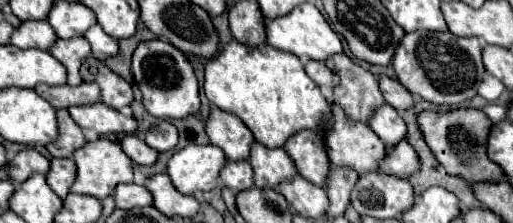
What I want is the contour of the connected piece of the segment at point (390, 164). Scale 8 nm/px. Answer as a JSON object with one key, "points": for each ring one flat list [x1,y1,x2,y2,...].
{"points":[[401,141,395,147,389,147,387,157,379,165,381,173,395,175,395,177,411,177,419,169,421,169,421,159,407,141]]}

